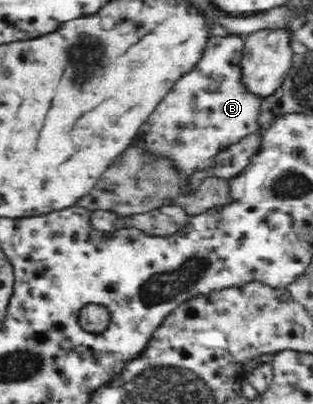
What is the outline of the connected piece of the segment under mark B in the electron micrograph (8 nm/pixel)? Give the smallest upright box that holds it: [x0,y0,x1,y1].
[136,36,263,177]

